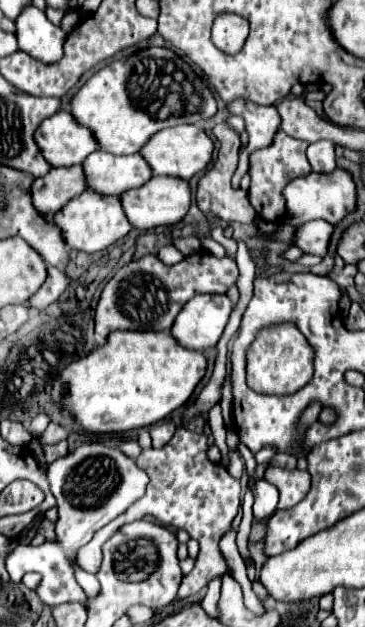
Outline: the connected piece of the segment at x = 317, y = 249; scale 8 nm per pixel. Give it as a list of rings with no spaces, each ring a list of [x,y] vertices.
[[[311,220],[295,230],[293,246],[301,248],[305,254],[325,256],[331,232],[333,232],[333,226],[327,224],[325,220]]]

